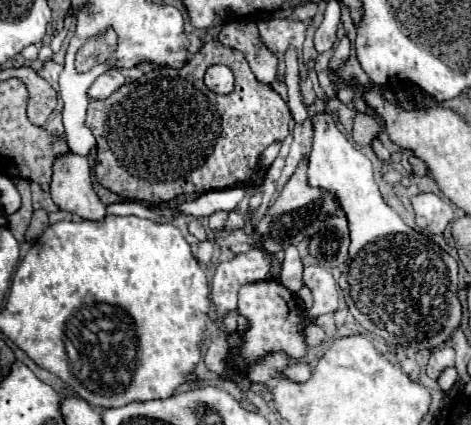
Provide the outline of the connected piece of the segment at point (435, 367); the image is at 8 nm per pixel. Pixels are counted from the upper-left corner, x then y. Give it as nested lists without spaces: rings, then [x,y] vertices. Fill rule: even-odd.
[[[444,345],[442,349],[436,347],[430,353],[430,359],[428,359],[428,365],[426,365],[426,373],[428,373],[428,377],[438,379],[440,371],[446,369],[446,367],[450,367],[452,363],[454,363],[454,349],[448,347],[448,345]]]

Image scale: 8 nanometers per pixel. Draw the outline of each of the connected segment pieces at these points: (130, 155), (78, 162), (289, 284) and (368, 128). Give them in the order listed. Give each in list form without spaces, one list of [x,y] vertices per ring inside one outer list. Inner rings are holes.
[[[218,39],[204,43],[182,69],[158,67],[138,81],[122,85],[106,99],[92,99],[86,115],[86,127],[92,129],[98,141],[96,175],[100,185],[122,199],[146,203],[162,203],[184,193],[206,193],[250,183],[254,173],[258,173],[262,151],[276,139],[284,139],[288,125],[290,109],[280,95],[272,87],[256,81],[240,51],[222,45]],[[216,63],[230,67],[236,77],[236,89],[230,95],[216,95],[204,85],[206,69]]]
[[[68,153],[54,161],[54,175],[50,185],[52,201],[86,221],[104,221],[106,207],[92,189],[90,165],[86,157]]]
[[[288,247],[282,263],[282,273],[280,273],[280,283],[290,289],[292,293],[298,293],[302,283],[302,261],[298,255],[296,247]]]
[[[358,113],[354,119],[354,131],[352,137],[358,145],[370,145],[380,133],[380,123],[376,117],[366,115],[366,113]]]

